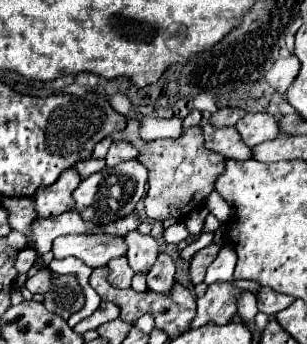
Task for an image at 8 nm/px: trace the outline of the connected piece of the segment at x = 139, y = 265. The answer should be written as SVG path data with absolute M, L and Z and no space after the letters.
M131 231L131 235L125 237L125 243L129 247L127 251L129 267L135 273L149 273L159 255L157 241L151 235L141 235L139 231Z

